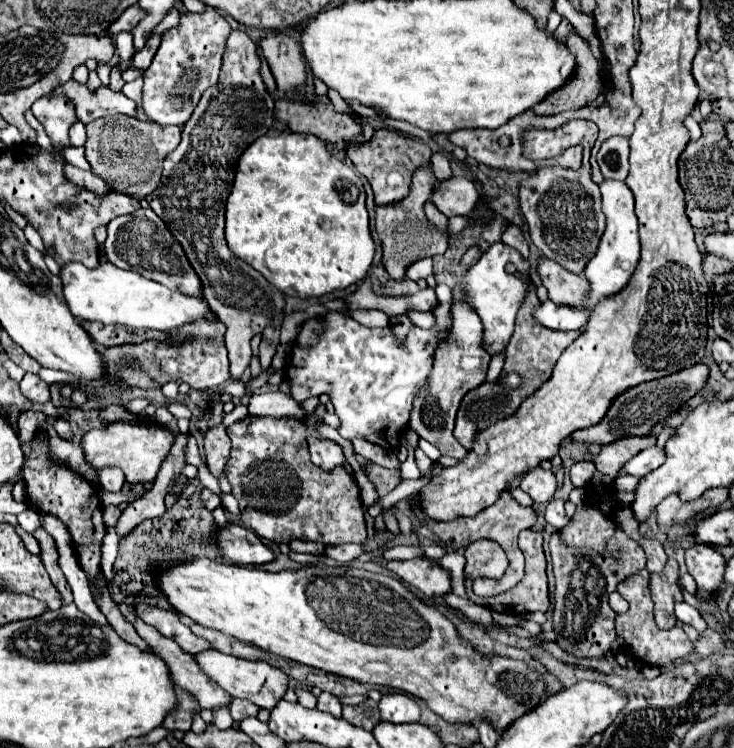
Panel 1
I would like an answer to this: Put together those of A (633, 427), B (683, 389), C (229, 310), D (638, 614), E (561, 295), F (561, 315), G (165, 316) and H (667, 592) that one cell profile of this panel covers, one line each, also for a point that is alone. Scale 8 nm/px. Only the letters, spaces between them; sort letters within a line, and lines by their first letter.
A B
C
D
E
F
G
H

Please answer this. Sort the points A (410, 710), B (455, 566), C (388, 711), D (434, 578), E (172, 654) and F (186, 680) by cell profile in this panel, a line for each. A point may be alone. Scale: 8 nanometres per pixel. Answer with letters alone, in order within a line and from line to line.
A C
B
D
E F

